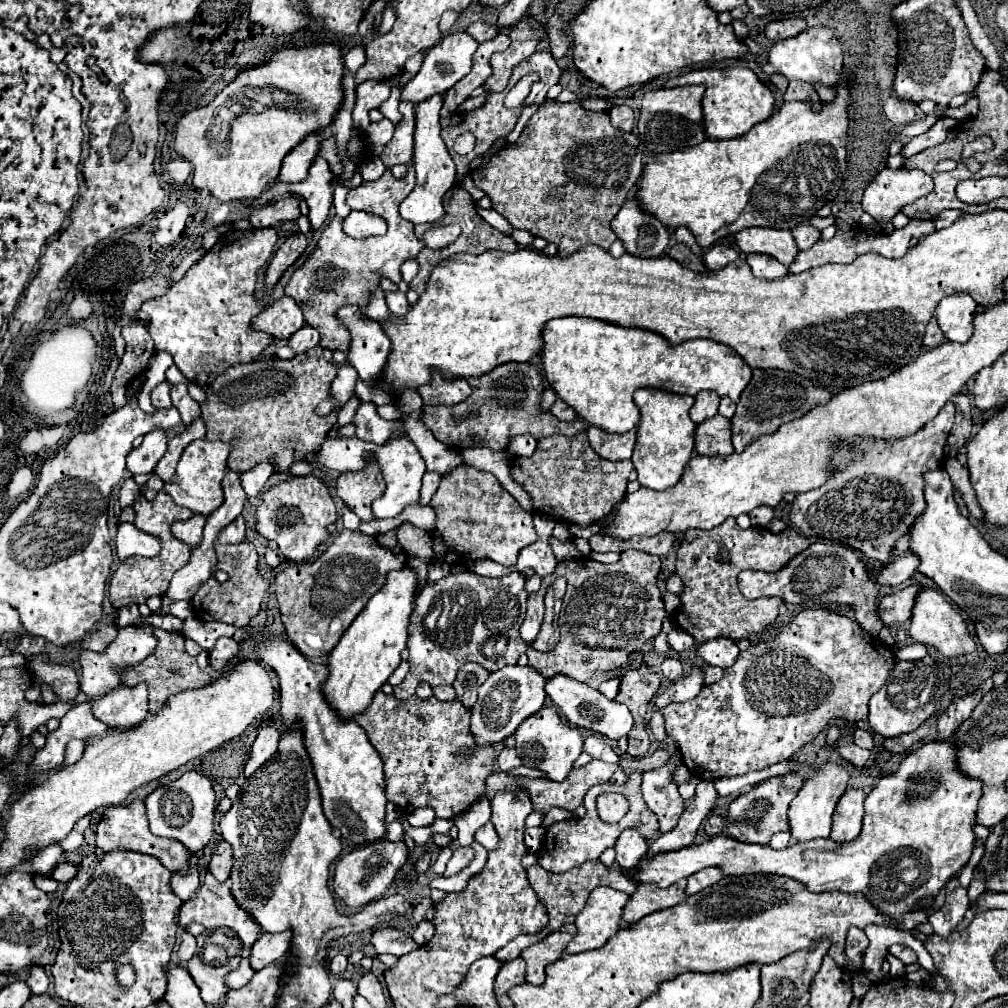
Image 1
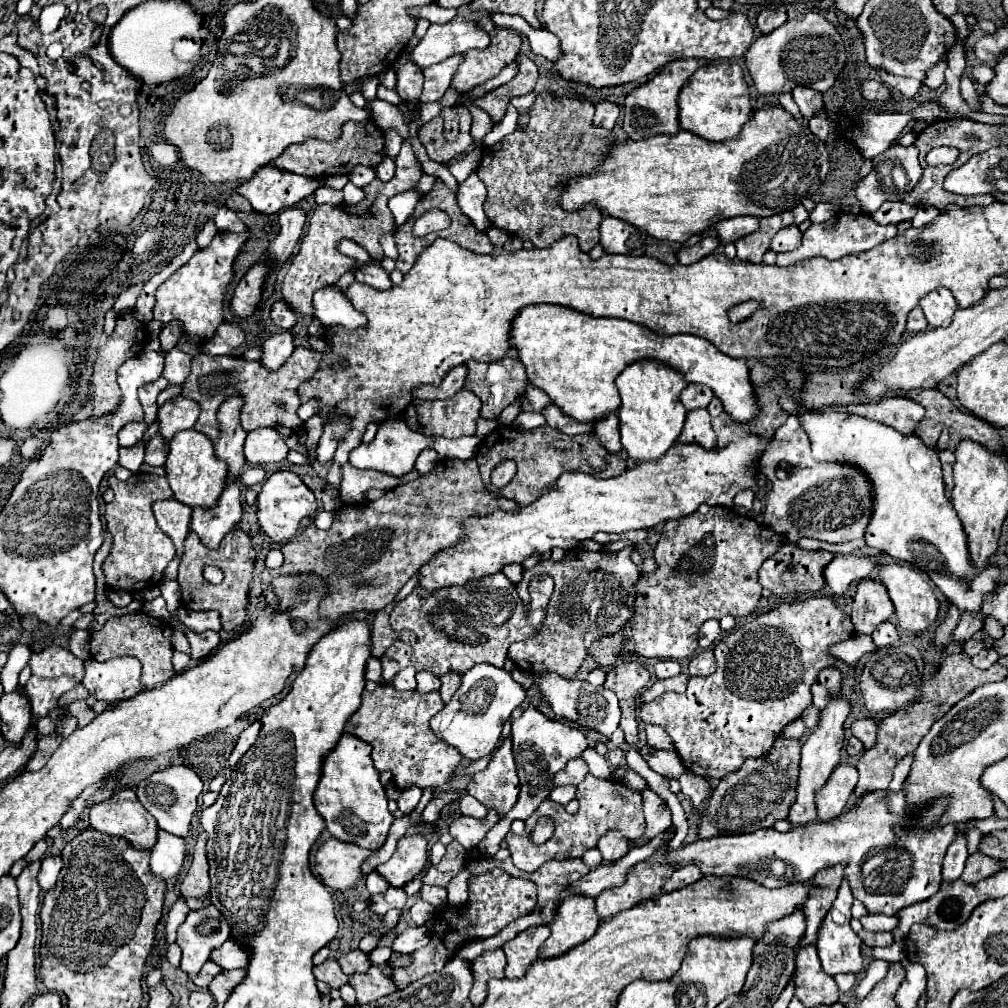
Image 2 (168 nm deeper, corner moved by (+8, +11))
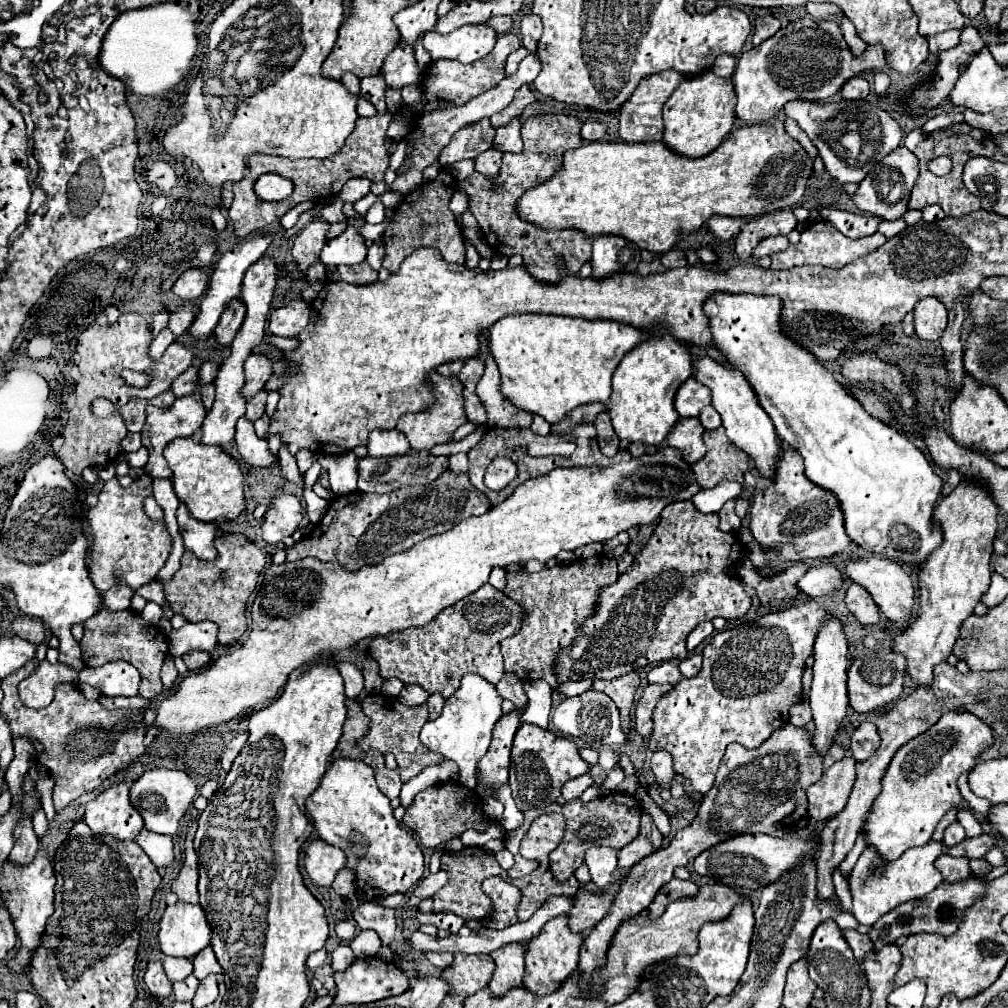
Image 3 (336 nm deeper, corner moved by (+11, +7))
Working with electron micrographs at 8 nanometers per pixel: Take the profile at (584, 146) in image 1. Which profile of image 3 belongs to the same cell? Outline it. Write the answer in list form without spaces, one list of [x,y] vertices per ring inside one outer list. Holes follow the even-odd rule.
[[[565,114],[533,116],[521,128],[523,152],[503,156],[501,172],[493,184],[489,184],[489,180],[485,180],[485,176],[481,176],[479,172],[473,172],[469,178],[461,182],[463,192],[469,196],[469,210],[477,218],[487,244],[497,254],[503,256],[521,254],[523,266],[527,268],[527,272],[531,272],[531,276],[537,276],[539,282],[555,284],[561,278],[557,260],[563,260],[565,270],[571,276],[577,274],[579,268],[591,260],[591,240],[585,240],[585,236],[581,236],[579,232],[573,230],[545,232],[543,228],[525,224],[515,212],[515,202],[521,198],[521,194],[549,180],[549,176],[561,166],[563,152],[569,148],[579,148],[583,144],[579,132],[581,132],[581,122],[573,116]]]

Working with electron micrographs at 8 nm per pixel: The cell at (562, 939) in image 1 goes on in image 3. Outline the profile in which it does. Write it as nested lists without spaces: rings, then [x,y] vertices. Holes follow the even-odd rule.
[[[507,944],[495,950],[491,958],[497,964],[497,970],[487,988],[493,996],[503,996],[507,990],[521,984],[525,972],[525,948],[521,948],[521,944]]]

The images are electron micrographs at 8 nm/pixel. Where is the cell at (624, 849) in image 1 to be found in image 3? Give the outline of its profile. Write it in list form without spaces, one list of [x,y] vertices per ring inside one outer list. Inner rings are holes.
[[[589,848],[589,852],[585,852],[585,864],[595,888],[607,888],[613,882],[611,874],[617,868],[617,852],[611,848]]]

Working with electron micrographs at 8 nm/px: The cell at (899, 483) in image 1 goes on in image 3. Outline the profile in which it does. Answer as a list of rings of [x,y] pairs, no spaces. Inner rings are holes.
[[[787,448],[781,456],[777,472],[783,472],[783,494],[779,494],[773,484],[765,492],[753,496],[753,502],[749,508],[749,518],[751,518],[749,530],[751,530],[753,538],[759,542],[761,550],[777,552],[777,558],[769,560],[767,568],[783,570],[785,566],[789,566],[793,562],[805,562],[809,558],[833,556],[833,554],[845,550],[851,544],[851,540],[843,528],[841,508],[839,508],[835,496],[831,496],[831,492],[817,488],[803,474],[801,456],[797,456],[797,452]]]

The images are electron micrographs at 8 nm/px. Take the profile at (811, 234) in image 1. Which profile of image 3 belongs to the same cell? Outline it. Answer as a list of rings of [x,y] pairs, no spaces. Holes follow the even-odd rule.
[[[769,236],[769,238],[765,238],[765,240],[761,240],[761,244],[757,244],[757,248],[753,250],[753,260],[757,260],[757,258],[761,258],[761,256],[771,256],[771,254],[775,254],[775,252],[781,252],[781,250],[785,250],[789,246],[789,240],[787,240],[787,236]]]

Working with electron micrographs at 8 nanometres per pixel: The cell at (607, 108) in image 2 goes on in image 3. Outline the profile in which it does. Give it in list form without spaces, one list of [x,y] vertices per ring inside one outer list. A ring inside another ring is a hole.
[[[587,120],[585,124],[583,124],[583,128],[581,128],[581,138],[585,140],[585,142],[597,142],[597,140],[601,140],[603,136],[605,136],[605,126],[601,124],[601,122],[597,122],[597,120]]]

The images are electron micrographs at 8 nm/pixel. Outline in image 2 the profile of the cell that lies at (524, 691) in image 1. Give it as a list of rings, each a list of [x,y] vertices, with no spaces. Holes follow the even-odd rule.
[[[476,664],[464,672],[462,686],[458,688],[456,696],[432,718],[430,726],[448,744],[458,748],[464,758],[478,760],[496,748],[504,722],[518,706],[522,706],[524,700],[526,690],[510,676],[510,672],[492,664]]]

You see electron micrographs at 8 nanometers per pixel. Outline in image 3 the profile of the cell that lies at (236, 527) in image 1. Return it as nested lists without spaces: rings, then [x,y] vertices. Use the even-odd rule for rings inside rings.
[[[179,504],[177,508],[177,524],[185,550],[191,550],[199,560],[213,560],[213,556],[217,556],[217,550],[213,546],[217,524],[201,524],[199,520],[193,520],[185,504]]]

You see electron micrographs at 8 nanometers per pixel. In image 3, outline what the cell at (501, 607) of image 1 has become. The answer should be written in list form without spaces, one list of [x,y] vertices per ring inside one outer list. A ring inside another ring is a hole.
[[[483,584],[469,598],[445,608],[429,626],[409,628],[389,638],[377,636],[369,642],[367,650],[379,664],[383,678],[399,678],[403,684],[419,684],[429,694],[439,692],[449,698],[465,674],[479,674],[489,684],[497,684],[505,674],[501,654],[501,640],[513,636],[521,628],[521,608],[513,604],[501,590]]]

